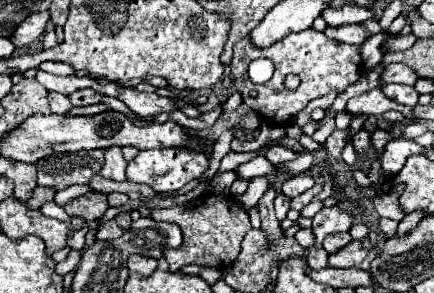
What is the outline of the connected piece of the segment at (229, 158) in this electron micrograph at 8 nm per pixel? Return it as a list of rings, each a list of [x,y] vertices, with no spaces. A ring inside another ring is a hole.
[[[265,146],[259,149],[257,152],[235,153],[230,151],[221,160],[220,167],[213,177],[226,171],[235,171],[240,164],[250,161],[256,157],[256,155],[265,155],[268,149],[269,147]]]

